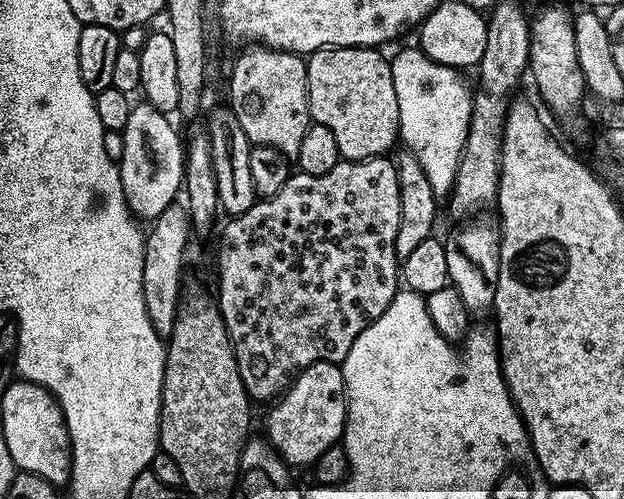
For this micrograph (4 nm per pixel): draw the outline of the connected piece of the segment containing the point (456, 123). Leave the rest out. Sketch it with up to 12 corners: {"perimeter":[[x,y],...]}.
{"perimeter":[[409,47],[390,60],[398,134],[437,198],[453,190],[473,93]]}

